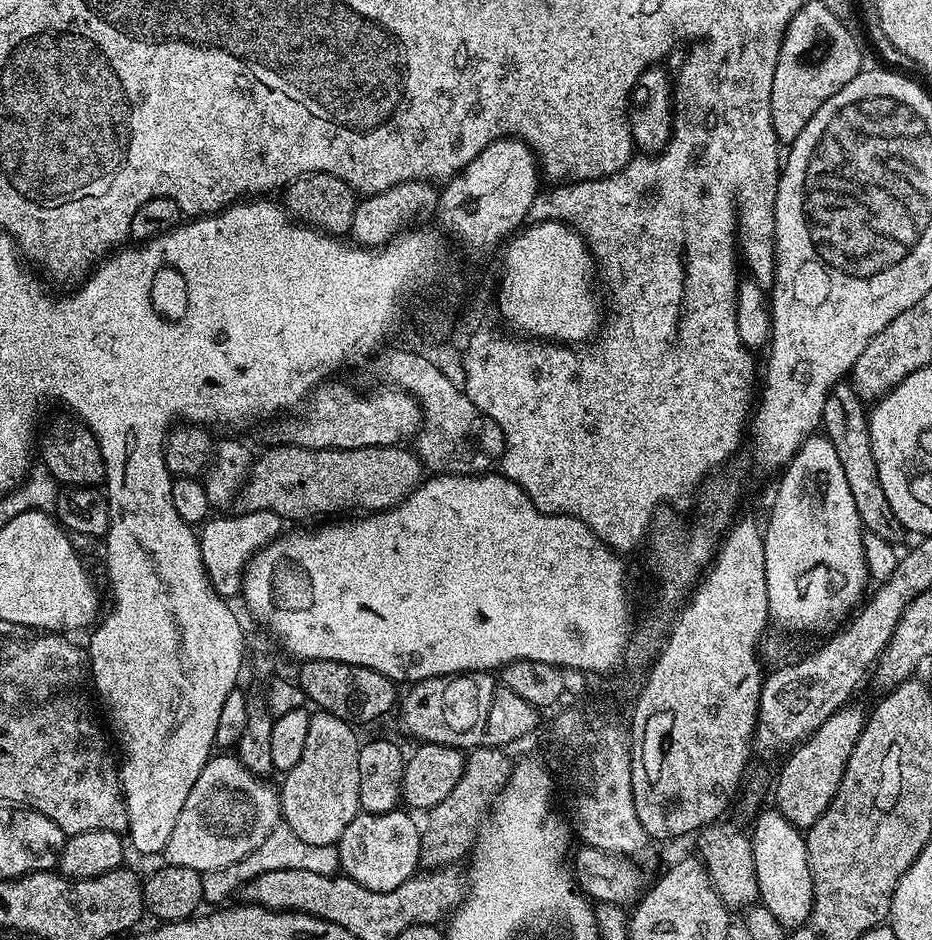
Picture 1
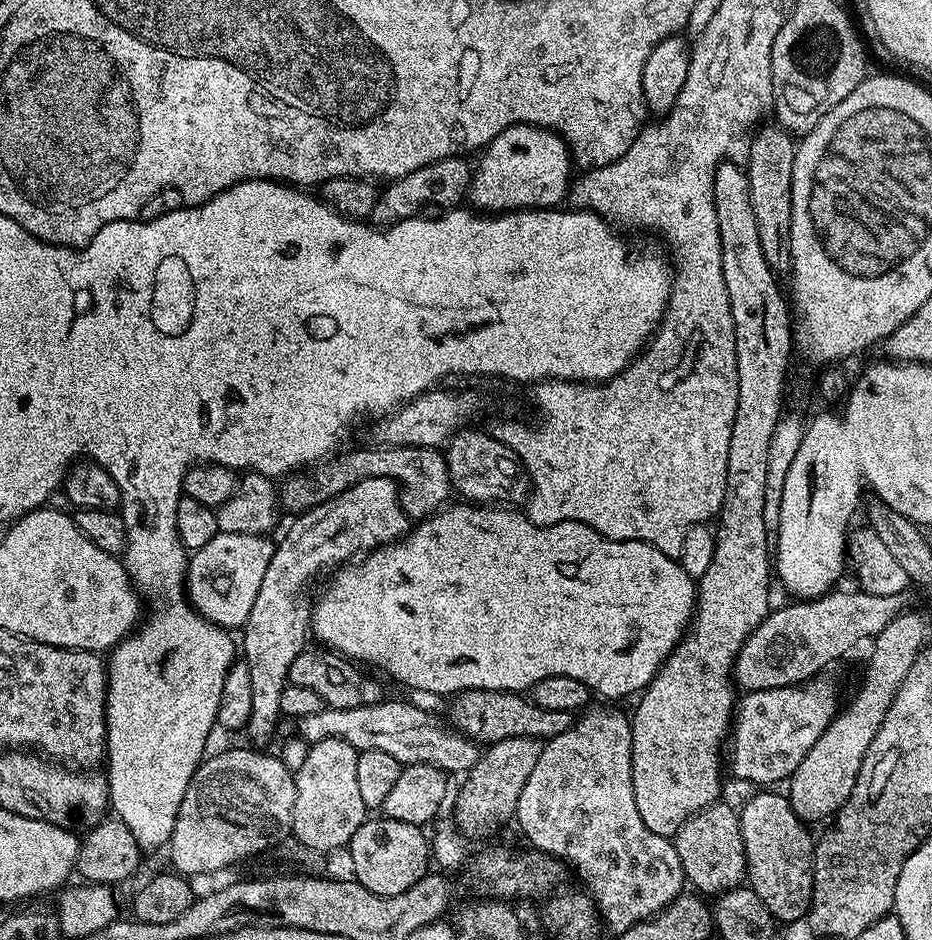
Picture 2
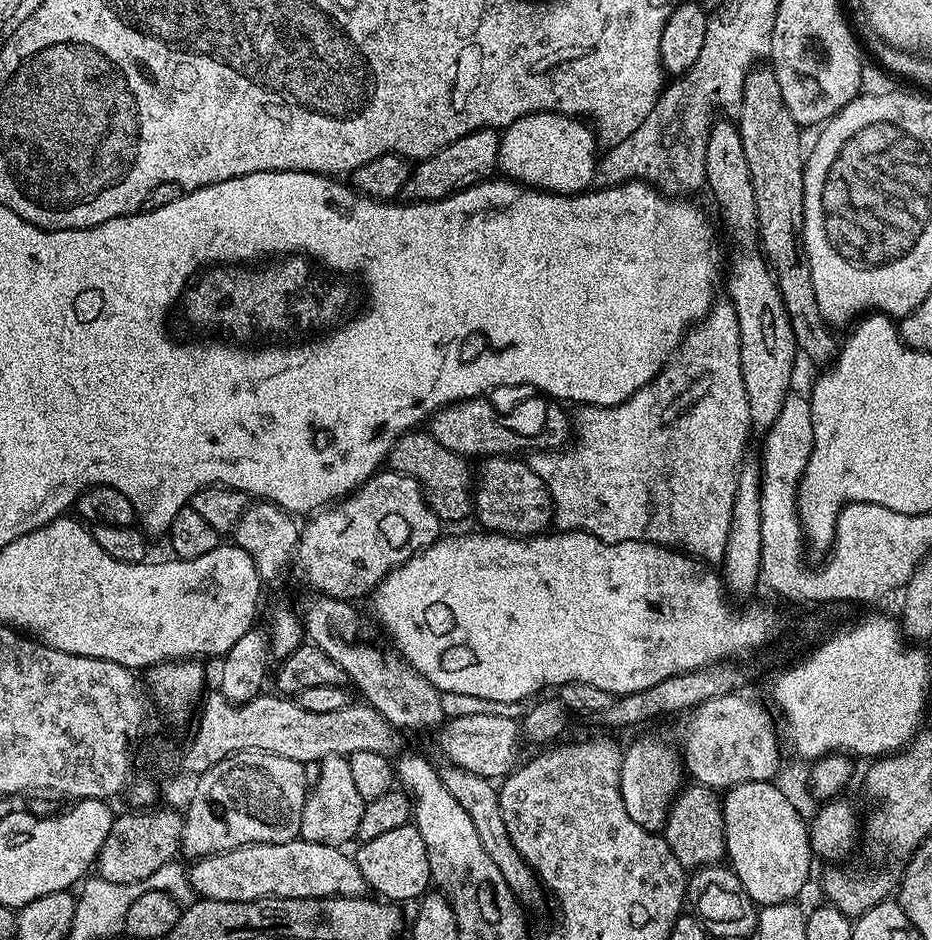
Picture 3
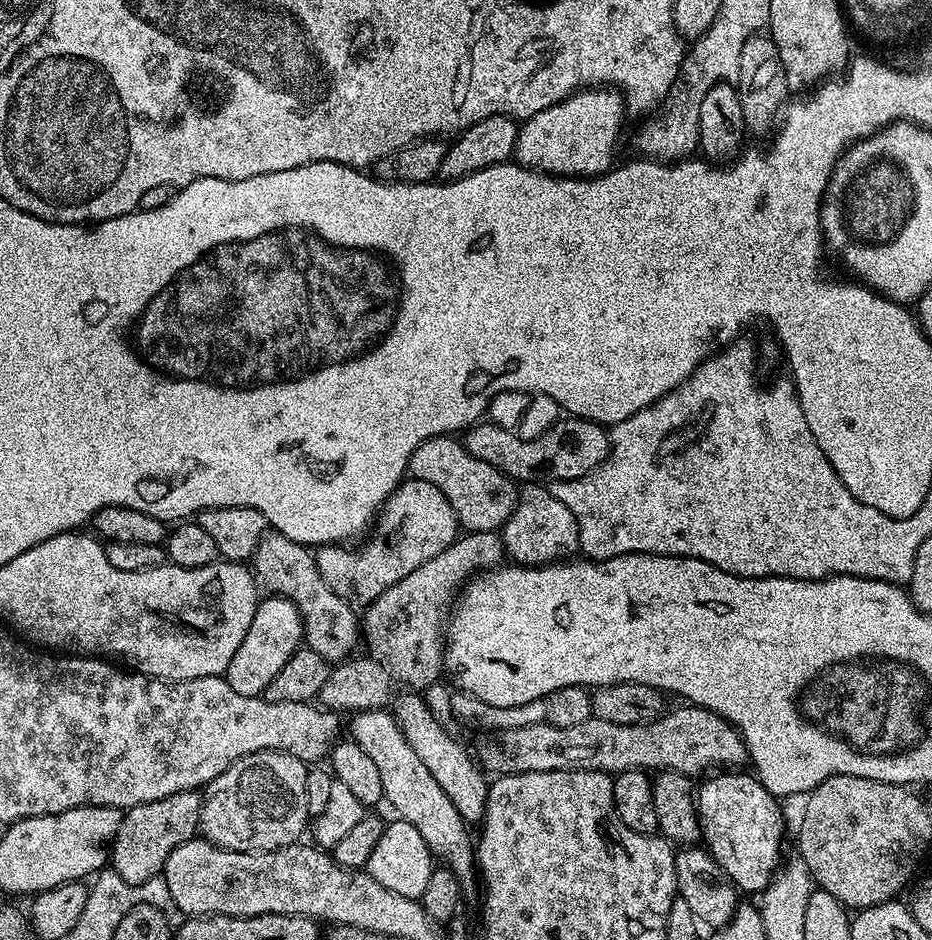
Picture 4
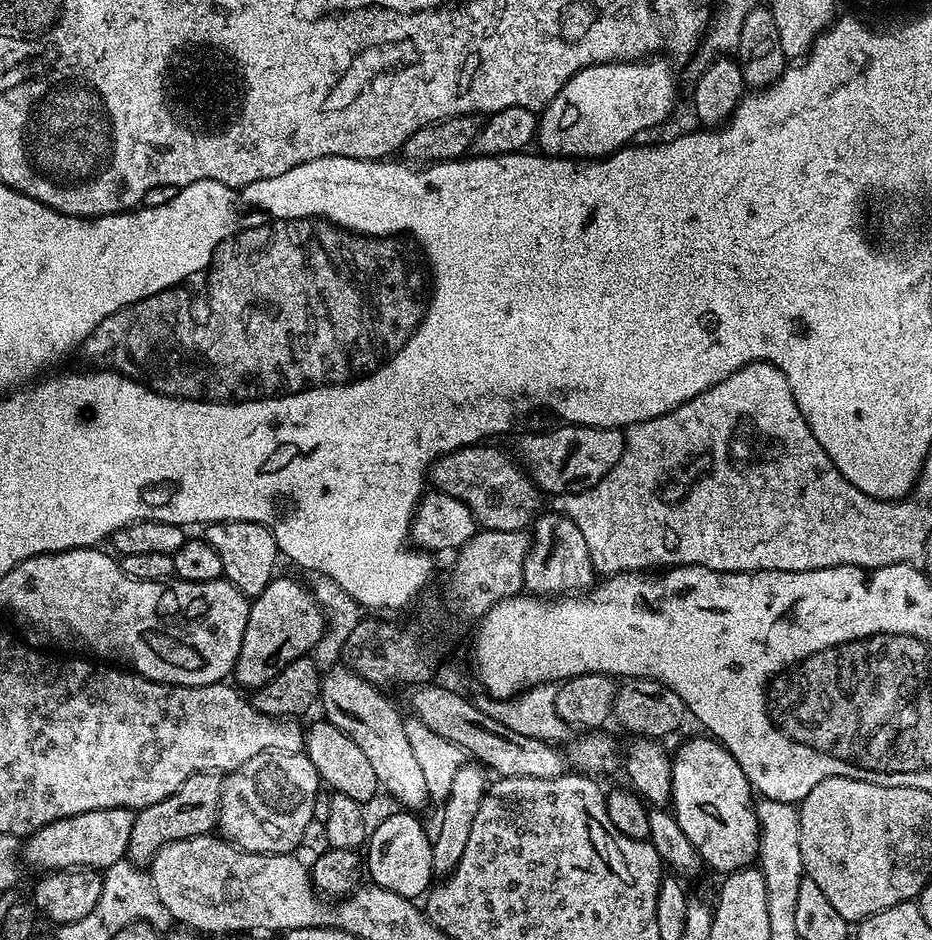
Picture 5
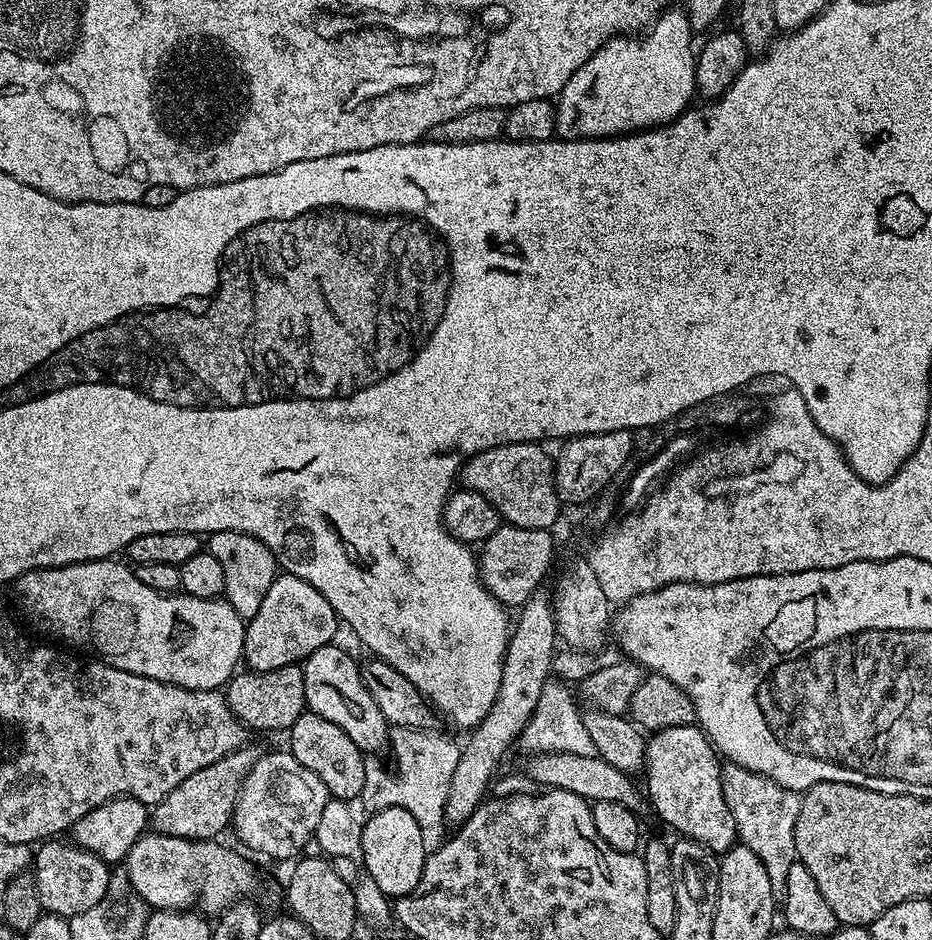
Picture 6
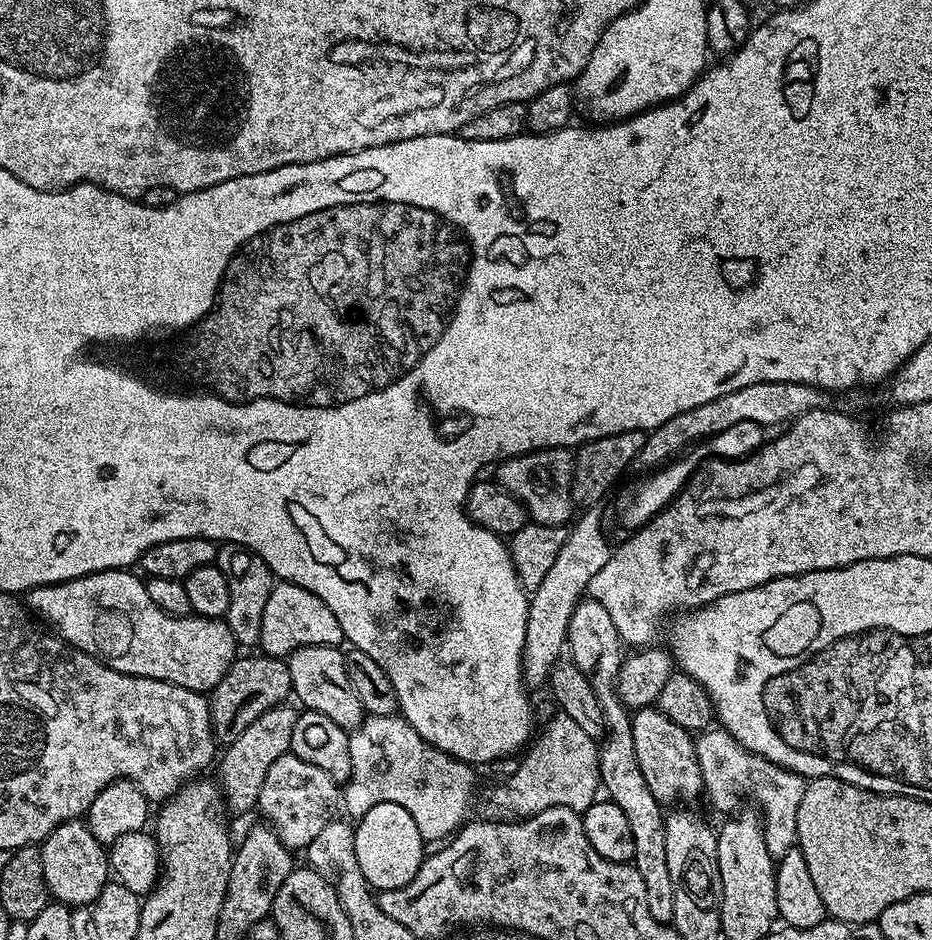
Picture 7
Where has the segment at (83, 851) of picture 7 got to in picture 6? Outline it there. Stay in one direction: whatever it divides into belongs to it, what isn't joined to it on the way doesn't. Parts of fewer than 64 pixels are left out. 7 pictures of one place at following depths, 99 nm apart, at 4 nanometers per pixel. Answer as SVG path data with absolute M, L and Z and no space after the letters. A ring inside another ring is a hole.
M45 840L35 849L34 875L38 886L38 898L42 902L44 912L71 918L78 914L86 914L86 910L94 910L94 906L107 901L113 873L105 860L90 854L90 850L79 848L74 842L65 840Z

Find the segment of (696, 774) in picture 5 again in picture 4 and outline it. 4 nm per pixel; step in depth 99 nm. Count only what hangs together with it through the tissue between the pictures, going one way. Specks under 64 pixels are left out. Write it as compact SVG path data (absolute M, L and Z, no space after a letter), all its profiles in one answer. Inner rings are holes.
M724 770L719 774L709 775L704 782L701 788L699 785L695 798L696 812L700 815L700 835L707 852L718 862L718 866L741 893L763 893L772 883L772 878L782 863L780 847L784 844L784 812L780 809L781 801L771 796L760 785L755 775L747 776L744 770Z

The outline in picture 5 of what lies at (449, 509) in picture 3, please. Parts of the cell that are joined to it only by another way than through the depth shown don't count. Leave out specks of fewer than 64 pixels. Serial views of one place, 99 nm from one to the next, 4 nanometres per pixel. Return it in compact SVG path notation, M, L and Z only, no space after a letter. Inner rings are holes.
M487 443L459 448L433 462L430 484L437 492L450 494L466 506L481 529L525 531L541 515L542 493L511 455L500 448L487 448Z

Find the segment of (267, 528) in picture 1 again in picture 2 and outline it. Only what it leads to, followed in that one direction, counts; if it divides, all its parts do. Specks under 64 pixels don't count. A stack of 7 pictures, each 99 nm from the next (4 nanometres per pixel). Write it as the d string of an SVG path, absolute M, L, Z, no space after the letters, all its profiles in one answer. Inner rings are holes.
M221 532L206 546L191 553L186 564L186 596L193 608L219 628L236 630L244 625L250 614L250 606L254 606L254 598L258 598L258 586L262 586L262 577L266 574L266 566L270 566L270 558L274 547L273 541L268 541L267 535L251 536L250 534L230 534Z

